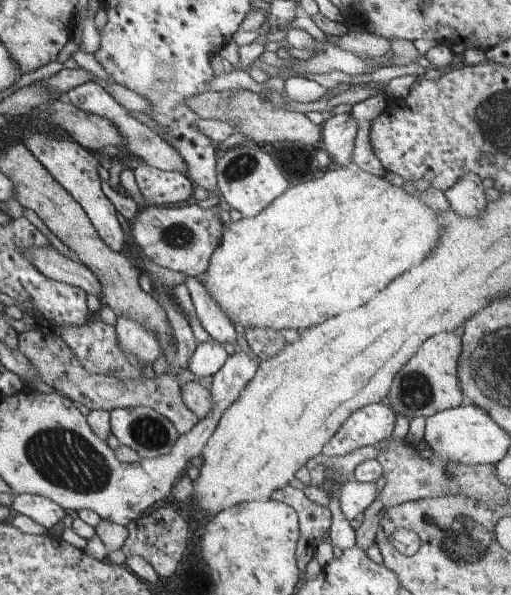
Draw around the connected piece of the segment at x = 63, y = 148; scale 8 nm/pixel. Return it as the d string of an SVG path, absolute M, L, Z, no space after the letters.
M25 133L23 143L25 147L35 155L35 159L43 164L43 167L51 173L51 177L54 177L76 200L79 205L86 211L87 217L94 225L95 231L98 231L99 239L103 240L103 243L115 251L115 253L123 252L125 249L124 244L126 237L123 233L123 227L119 225L117 218L117 211L113 203L103 194L101 185L99 182L99 169L100 155L85 149L77 142L61 135L59 133Z

